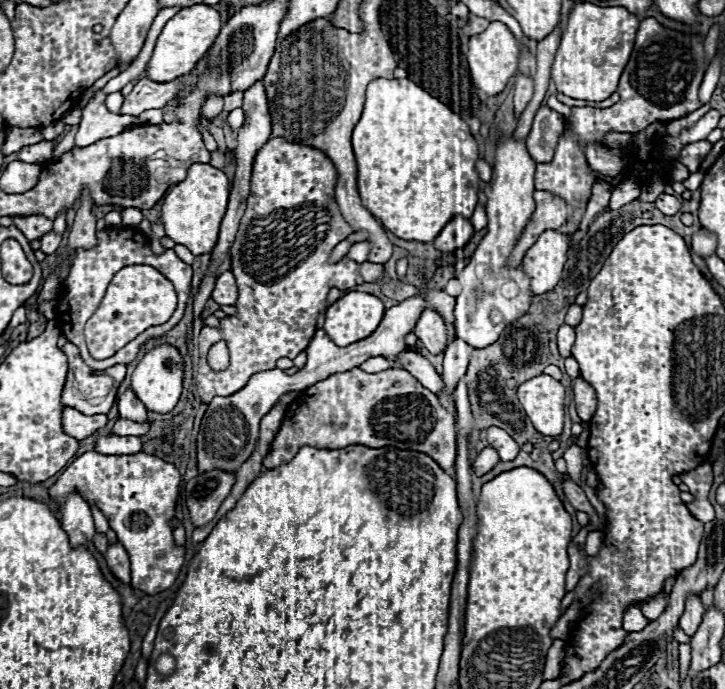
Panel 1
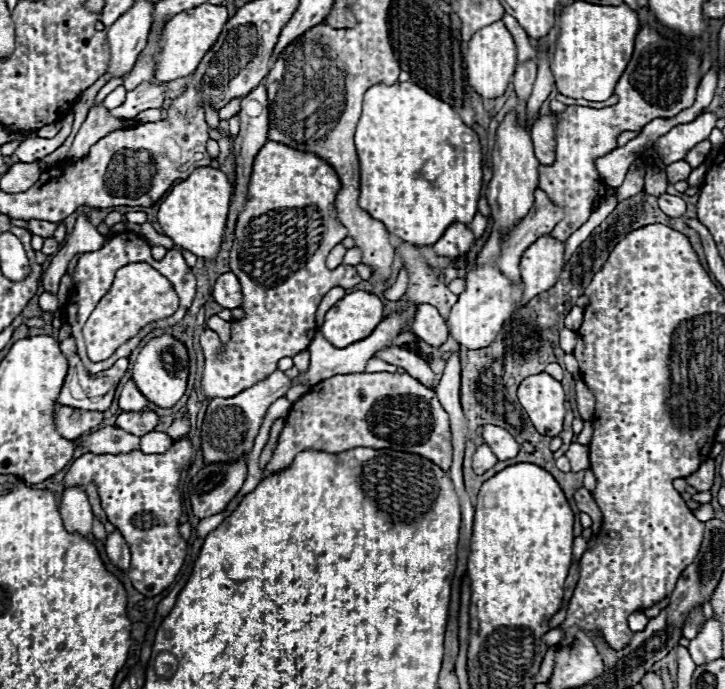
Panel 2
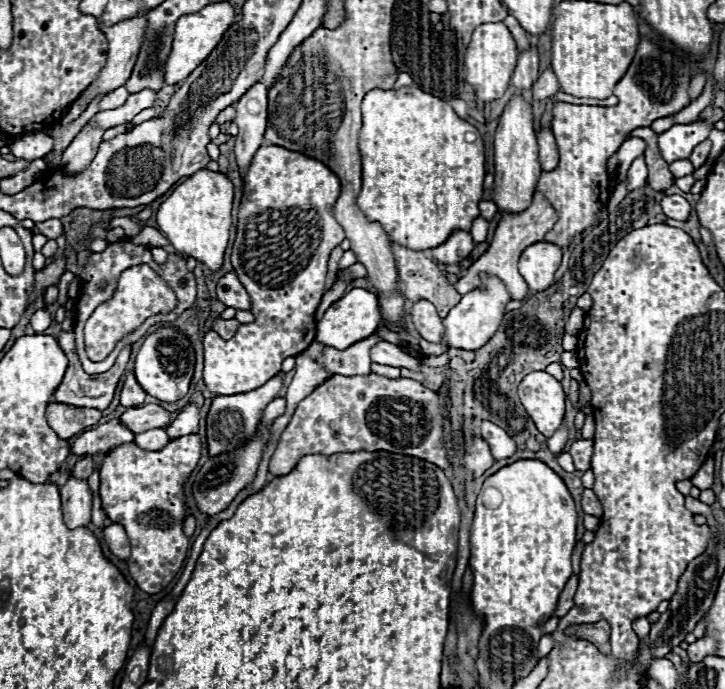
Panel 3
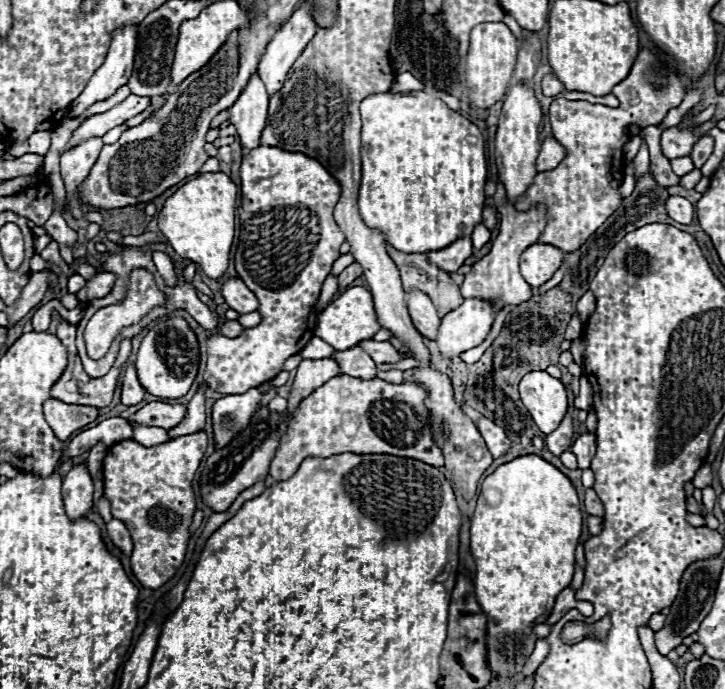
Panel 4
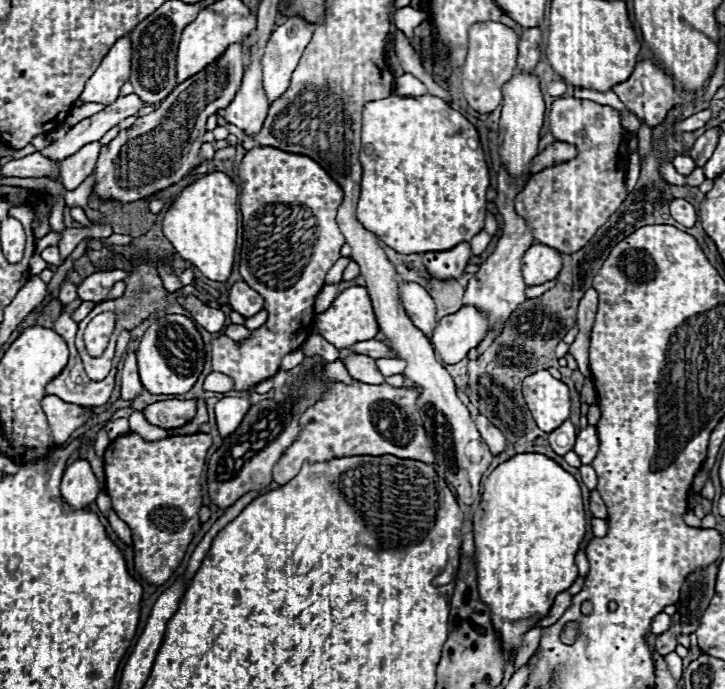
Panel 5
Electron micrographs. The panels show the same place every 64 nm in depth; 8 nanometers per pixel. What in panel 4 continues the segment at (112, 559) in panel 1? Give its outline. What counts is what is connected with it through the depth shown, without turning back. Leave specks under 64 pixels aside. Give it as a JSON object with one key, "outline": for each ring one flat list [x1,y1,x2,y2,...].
{"outline":[[112,518,112,520,106,524,106,534,108,534,108,538,112,540,112,544,114,544,122,554,128,556,128,554,132,552,130,532,128,532,128,528,124,526,124,522]]}

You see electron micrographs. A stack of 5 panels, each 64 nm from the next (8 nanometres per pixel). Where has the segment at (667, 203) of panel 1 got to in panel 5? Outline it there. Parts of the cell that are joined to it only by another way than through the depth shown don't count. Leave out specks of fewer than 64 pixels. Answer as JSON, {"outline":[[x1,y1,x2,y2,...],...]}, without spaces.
{"outline":[[674,198,674,200,670,202,670,216,672,216,676,222,680,222,682,226,692,228,694,222,696,222,696,208,694,208,690,202,682,200,682,198]]}

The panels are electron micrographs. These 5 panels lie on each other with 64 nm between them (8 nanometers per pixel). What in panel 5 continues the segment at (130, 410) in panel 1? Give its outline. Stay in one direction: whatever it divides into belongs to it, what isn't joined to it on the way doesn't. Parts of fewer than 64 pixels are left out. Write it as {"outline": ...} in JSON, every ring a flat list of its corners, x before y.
{"outline":[[126,354,124,358,124,368,122,368,122,400,136,400,142,392,142,384,138,378,138,368,136,368,136,356]]}

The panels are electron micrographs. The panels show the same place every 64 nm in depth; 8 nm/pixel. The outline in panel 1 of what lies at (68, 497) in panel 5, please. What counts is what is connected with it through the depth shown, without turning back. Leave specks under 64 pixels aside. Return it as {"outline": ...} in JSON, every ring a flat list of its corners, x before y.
{"outline":[[70,494,64,508,62,508,62,528,68,534,70,546,78,548,78,546,90,546,92,538,94,538,94,520,90,514,90,506,88,502,78,496,78,494]]}

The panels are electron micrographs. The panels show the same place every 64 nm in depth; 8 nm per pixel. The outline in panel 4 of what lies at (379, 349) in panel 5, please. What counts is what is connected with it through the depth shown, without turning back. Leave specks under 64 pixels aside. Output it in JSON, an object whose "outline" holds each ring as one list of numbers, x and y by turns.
{"outline":[[366,340,362,342,364,350,372,356,376,364,396,364,404,356,390,344,390,342,376,342,376,340]]}

